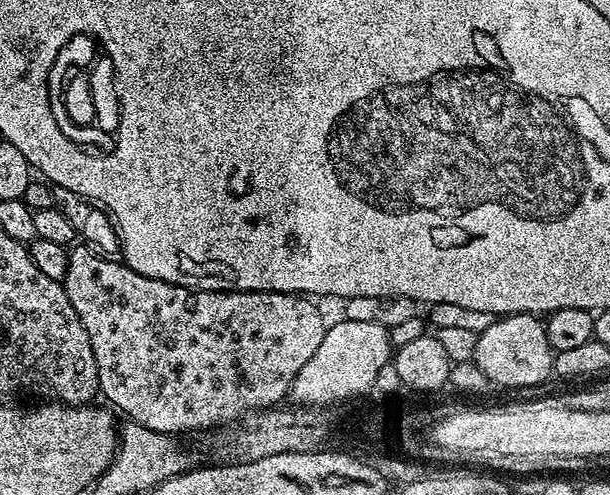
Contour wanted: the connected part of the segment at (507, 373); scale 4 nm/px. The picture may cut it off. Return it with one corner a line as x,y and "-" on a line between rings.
536,314
499,317
477,336
473,359
487,373
490,384
501,387
533,387
553,375
555,352
547,341
545,324

